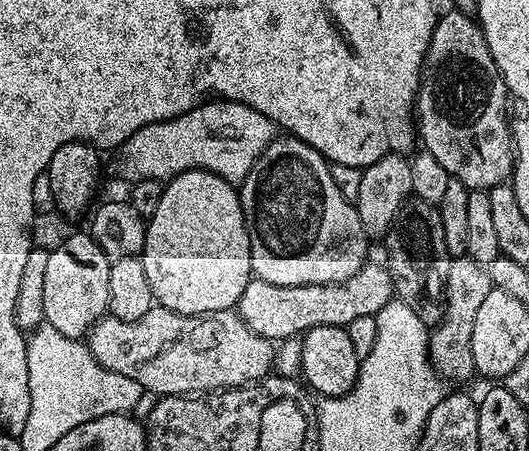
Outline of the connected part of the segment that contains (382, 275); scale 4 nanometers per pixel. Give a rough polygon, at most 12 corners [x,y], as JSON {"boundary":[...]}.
{"boundary":[[384,263],[338,284],[250,278],[235,311],[255,334],[292,340],[343,328],[394,299]]}

